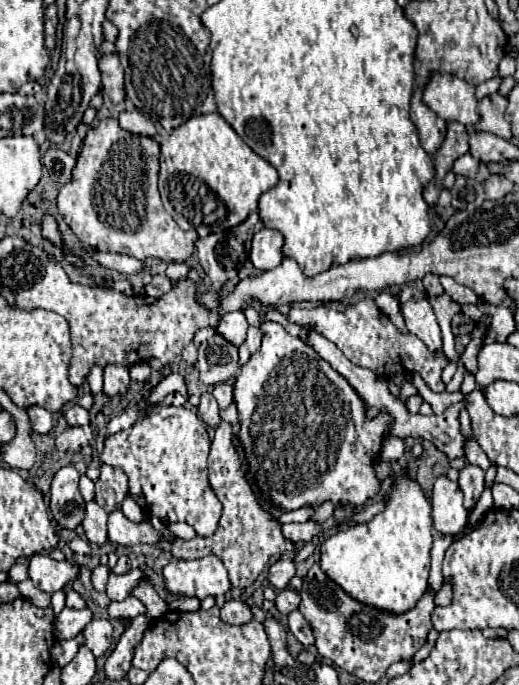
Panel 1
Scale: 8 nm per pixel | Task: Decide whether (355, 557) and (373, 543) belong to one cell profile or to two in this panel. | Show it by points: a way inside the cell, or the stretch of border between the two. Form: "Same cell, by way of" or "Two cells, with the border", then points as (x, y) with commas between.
Same cell, by way of (363, 548)

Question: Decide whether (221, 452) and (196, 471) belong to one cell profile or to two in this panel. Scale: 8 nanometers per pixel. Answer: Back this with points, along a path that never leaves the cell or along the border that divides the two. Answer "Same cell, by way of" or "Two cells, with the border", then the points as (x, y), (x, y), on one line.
Two cells, with the border (197, 536), (211, 537), (214, 535), (216, 529), (218, 529), (223, 509), (223, 505), (214, 493), (208, 477), (207, 460), (210, 454), (211, 441)

